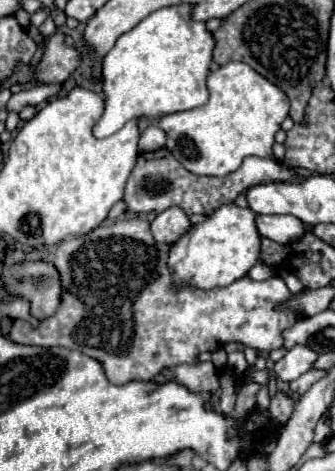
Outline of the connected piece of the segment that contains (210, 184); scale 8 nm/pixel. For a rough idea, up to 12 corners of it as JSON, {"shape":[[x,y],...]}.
{"shape":[[167,149],[137,157],[125,185],[137,215],[181,207],[209,215],[249,187],[301,181],[275,159],[247,157],[199,177]]}

